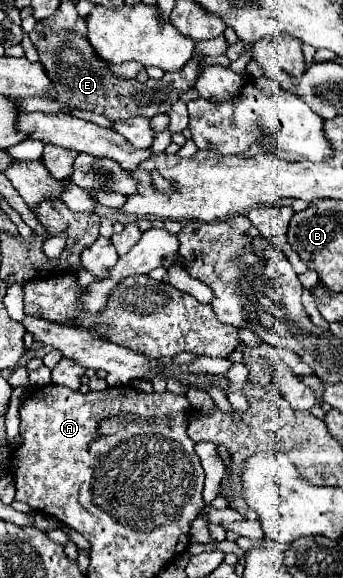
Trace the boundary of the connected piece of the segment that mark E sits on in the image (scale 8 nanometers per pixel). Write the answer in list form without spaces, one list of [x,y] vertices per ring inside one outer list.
[[[42,21],[34,27],[30,33],[32,43],[38,49],[40,63],[44,65],[48,77],[52,79],[56,87],[56,101],[72,105],[80,111],[92,111],[92,113],[102,113],[112,121],[122,121],[130,117],[154,117],[158,113],[168,113],[172,103],[178,101],[182,93],[186,93],[194,83],[198,81],[198,75],[202,73],[202,61],[206,55],[194,53],[194,57],[174,73],[164,73],[162,79],[148,79],[140,83],[138,79],[122,79],[112,75],[102,63],[98,61],[98,55],[92,51],[90,43],[84,41],[82,35],[78,33],[52,33],[50,29],[44,27]]]

